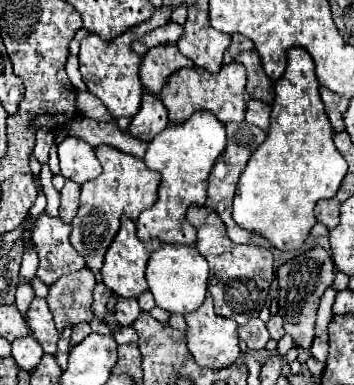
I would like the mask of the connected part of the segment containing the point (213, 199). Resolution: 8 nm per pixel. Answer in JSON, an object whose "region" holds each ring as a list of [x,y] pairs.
{"region":[[[227,122],[225,124],[227,128],[227,146],[225,146],[225,152],[219,156],[217,164],[213,166],[211,174],[209,174],[209,188],[207,188],[207,206],[215,208],[219,212],[219,216],[223,218],[223,222],[227,224],[227,230],[229,230],[229,238],[237,244],[247,244],[253,236],[253,232],[245,230],[245,228],[239,228],[239,224],[233,222],[233,216],[231,216],[231,204],[233,204],[233,194],[235,194],[235,184],[239,180],[239,174],[241,170],[245,168],[251,152],[255,152],[255,148],[265,140],[265,132],[261,128],[255,128],[247,122]]]}

